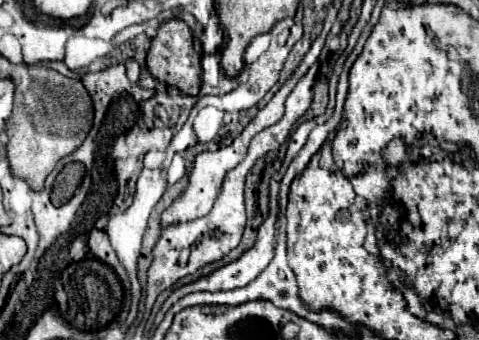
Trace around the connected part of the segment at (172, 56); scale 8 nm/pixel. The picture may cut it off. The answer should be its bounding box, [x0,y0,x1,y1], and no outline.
[146,19,202,97]

